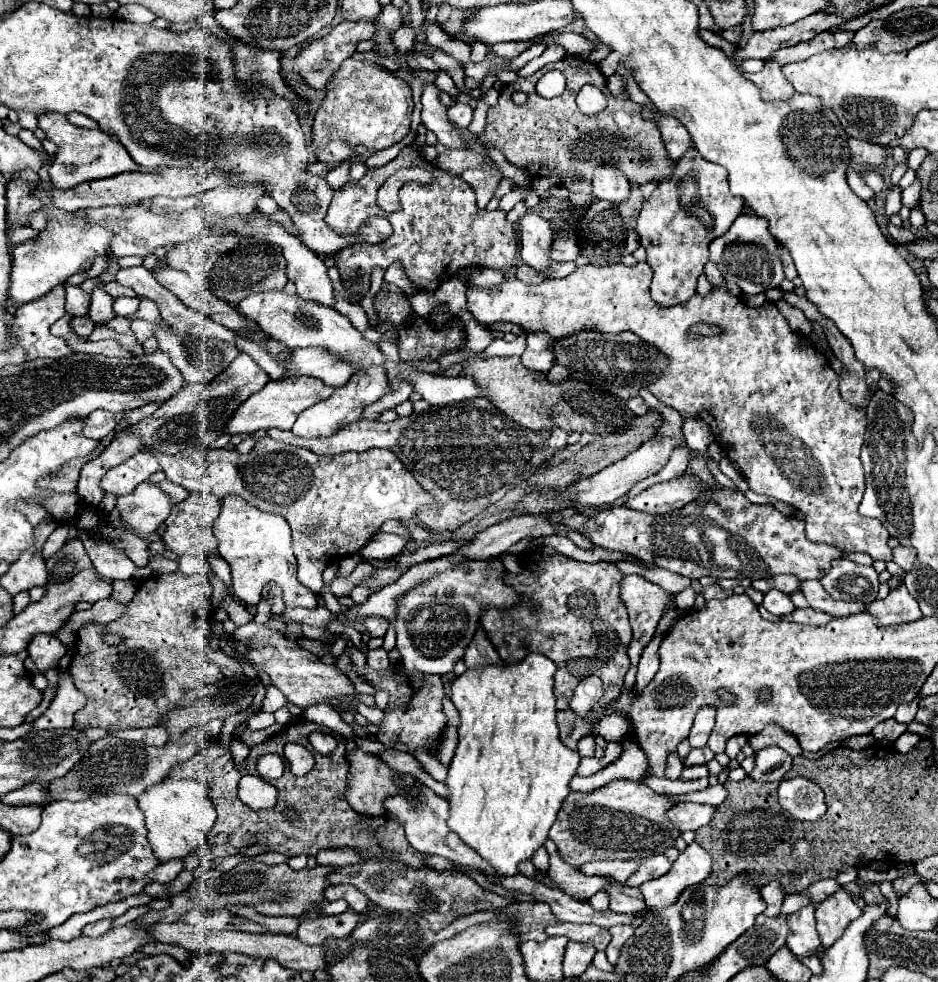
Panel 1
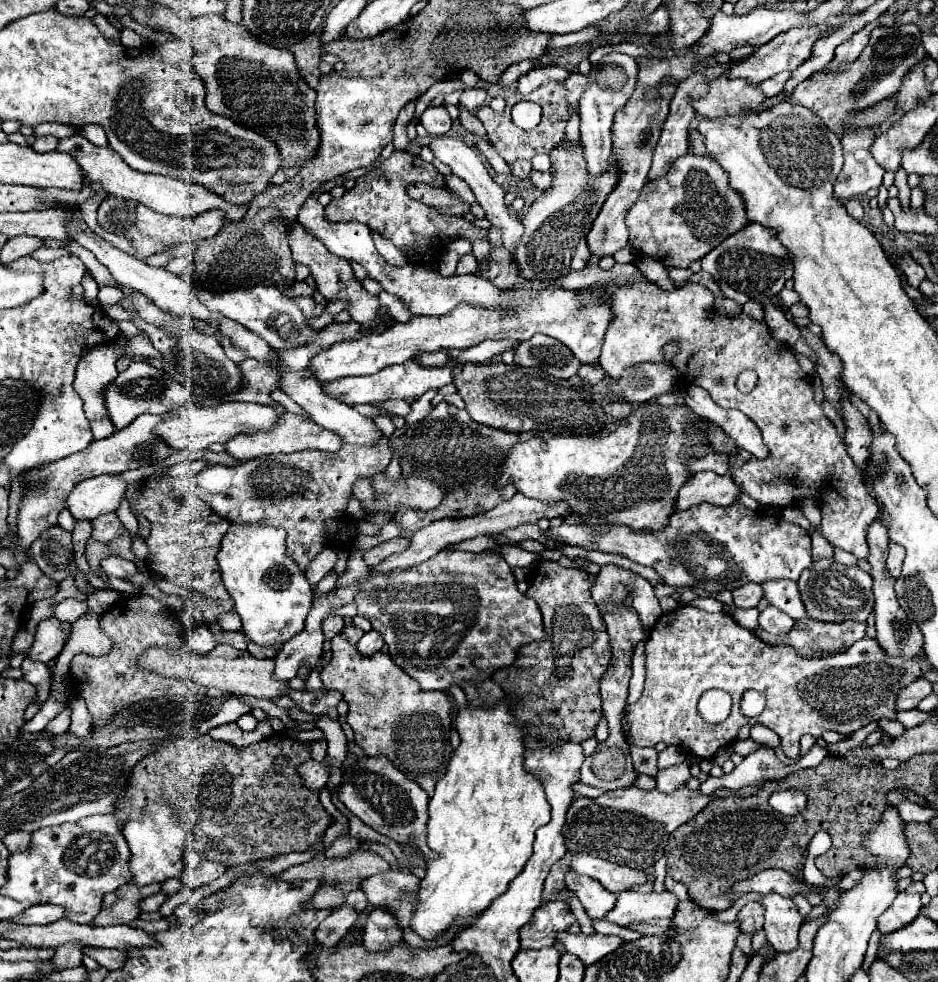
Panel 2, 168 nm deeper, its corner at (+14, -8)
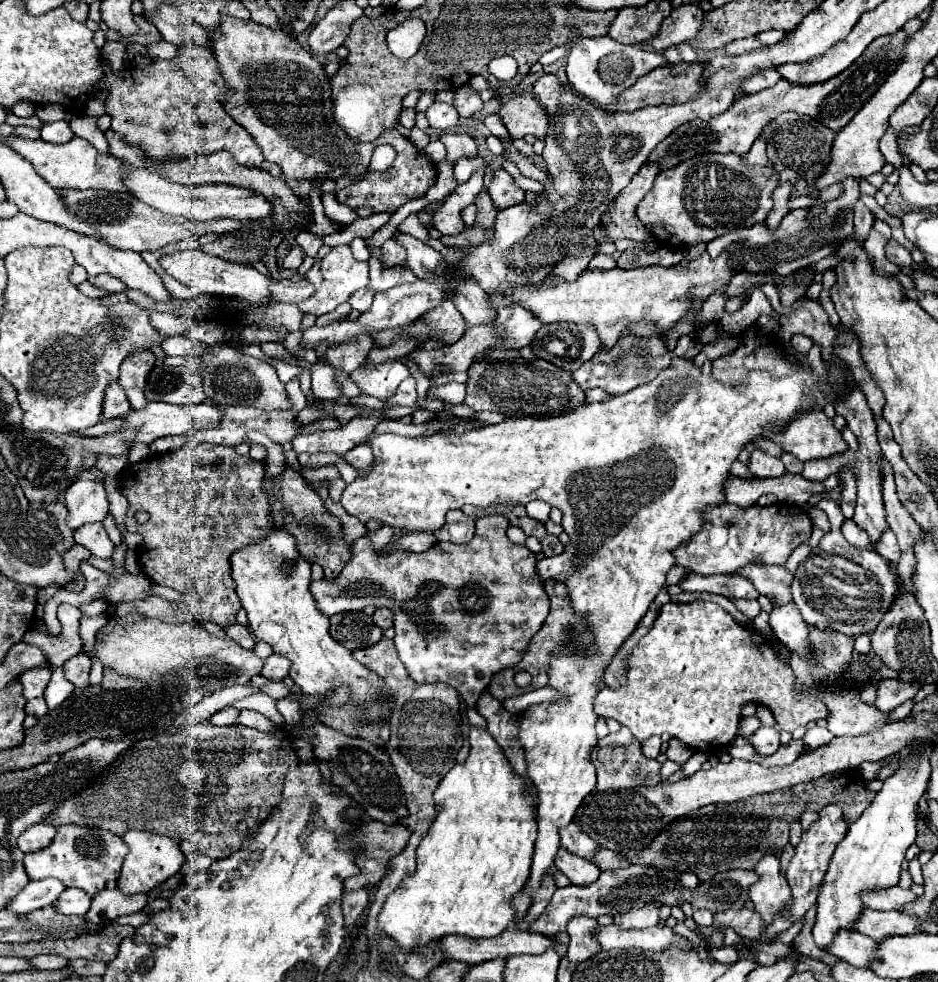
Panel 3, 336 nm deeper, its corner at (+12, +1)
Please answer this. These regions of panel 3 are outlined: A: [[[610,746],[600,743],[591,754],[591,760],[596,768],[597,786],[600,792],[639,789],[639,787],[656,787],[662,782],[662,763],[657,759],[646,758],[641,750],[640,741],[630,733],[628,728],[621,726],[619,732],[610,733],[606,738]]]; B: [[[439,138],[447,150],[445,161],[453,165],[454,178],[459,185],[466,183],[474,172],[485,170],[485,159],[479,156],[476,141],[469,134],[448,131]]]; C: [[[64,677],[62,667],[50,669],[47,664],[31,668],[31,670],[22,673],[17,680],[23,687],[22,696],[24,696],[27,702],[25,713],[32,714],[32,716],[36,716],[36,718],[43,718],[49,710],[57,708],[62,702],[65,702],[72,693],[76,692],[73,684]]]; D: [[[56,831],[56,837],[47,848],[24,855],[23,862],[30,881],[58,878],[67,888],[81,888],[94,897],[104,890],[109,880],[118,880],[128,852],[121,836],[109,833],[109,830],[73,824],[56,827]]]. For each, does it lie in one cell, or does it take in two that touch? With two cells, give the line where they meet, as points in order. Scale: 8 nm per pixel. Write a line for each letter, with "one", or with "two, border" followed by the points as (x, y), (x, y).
A: one
B: two, border (478, 156), (460, 158), (453, 165)
C: two, border (51, 669), (51, 676), (44, 690), (44, 701), (49, 709)
D: one

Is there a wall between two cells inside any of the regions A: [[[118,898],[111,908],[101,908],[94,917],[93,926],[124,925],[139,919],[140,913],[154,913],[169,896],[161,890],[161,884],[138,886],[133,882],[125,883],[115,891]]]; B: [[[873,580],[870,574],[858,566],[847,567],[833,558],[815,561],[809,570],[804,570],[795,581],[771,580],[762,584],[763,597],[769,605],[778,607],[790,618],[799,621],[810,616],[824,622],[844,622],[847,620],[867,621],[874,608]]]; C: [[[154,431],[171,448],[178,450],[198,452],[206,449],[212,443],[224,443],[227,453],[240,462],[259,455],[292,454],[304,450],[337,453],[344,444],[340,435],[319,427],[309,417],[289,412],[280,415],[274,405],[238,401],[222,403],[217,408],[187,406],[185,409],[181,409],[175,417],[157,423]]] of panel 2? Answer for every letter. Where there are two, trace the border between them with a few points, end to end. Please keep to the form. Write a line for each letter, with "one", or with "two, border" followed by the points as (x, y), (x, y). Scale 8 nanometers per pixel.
A: two, border (160, 889), (158, 892), (145, 896), (137, 903), (137, 907), (141, 912)
B: two, border (797, 582), (801, 601), (807, 615)
C: two, border (283, 415), (276, 425), (269, 430), (240, 433), (224, 443)

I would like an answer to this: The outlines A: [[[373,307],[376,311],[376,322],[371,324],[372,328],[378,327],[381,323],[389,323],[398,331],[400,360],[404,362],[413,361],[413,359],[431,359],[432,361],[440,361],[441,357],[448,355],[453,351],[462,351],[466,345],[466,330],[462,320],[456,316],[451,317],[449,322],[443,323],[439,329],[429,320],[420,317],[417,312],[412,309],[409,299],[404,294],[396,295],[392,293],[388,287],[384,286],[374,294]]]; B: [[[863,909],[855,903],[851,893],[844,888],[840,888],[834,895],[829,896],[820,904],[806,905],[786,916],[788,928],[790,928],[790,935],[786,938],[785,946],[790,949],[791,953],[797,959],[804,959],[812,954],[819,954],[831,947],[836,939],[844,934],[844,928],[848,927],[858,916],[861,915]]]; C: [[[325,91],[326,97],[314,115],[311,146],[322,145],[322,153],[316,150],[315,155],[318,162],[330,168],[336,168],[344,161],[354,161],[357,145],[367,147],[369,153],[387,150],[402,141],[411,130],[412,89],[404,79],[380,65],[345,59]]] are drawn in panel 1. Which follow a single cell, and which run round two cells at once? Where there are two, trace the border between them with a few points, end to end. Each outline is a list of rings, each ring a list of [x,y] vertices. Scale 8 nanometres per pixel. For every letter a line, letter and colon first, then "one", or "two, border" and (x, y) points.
A: one
B: two, border (815, 906), (814, 918), (820, 944), (814, 953)
C: one

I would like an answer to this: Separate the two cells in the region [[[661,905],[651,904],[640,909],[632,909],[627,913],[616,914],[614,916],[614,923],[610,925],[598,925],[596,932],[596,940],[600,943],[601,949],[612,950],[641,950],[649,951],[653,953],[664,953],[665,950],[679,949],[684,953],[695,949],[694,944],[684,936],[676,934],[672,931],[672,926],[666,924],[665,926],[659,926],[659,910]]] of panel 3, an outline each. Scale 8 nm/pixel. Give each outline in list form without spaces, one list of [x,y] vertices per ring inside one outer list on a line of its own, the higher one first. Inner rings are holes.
[[[651,904],[640,909],[629,910],[627,913],[616,914],[614,924],[622,930],[647,929],[657,926],[660,908],[659,904]]]
[[[612,923],[598,925],[596,940],[601,949],[641,950],[653,953],[664,953],[665,950],[679,949],[684,953],[695,949],[694,944],[684,936],[672,931],[672,926],[652,926],[647,929],[622,930]]]

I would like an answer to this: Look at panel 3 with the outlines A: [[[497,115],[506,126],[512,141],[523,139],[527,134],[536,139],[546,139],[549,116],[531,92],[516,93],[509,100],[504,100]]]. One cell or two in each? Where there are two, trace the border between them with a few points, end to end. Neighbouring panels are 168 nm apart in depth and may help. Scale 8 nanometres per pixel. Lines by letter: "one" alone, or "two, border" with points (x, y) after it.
A: one

